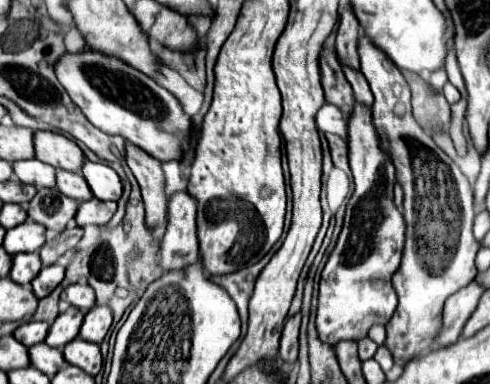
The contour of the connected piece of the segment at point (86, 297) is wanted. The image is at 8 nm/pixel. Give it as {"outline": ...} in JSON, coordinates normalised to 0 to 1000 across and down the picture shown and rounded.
{"outline":[[[143,742],[135,758],[131,758],[131,779],[159,799],[163,810],[184,810],[192,794],[196,794],[196,773],[192,773],[192,753],[184,742]]]}

